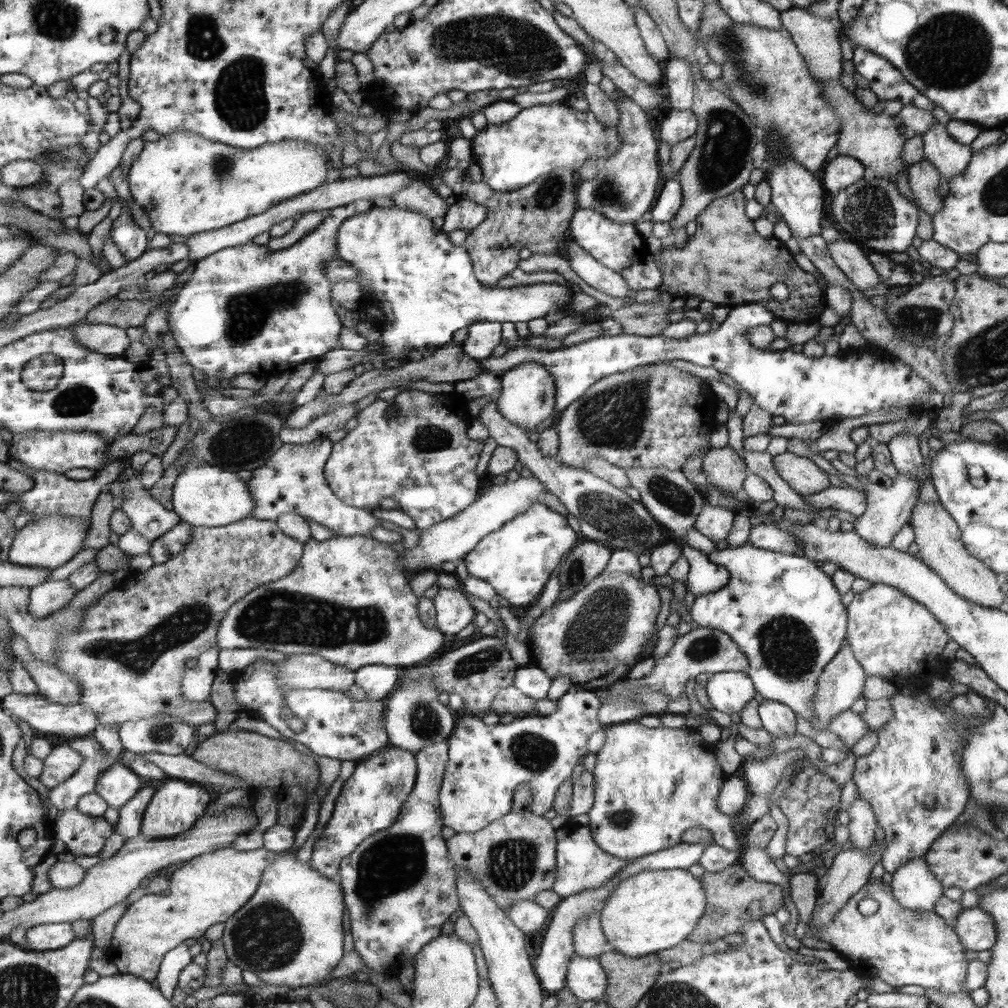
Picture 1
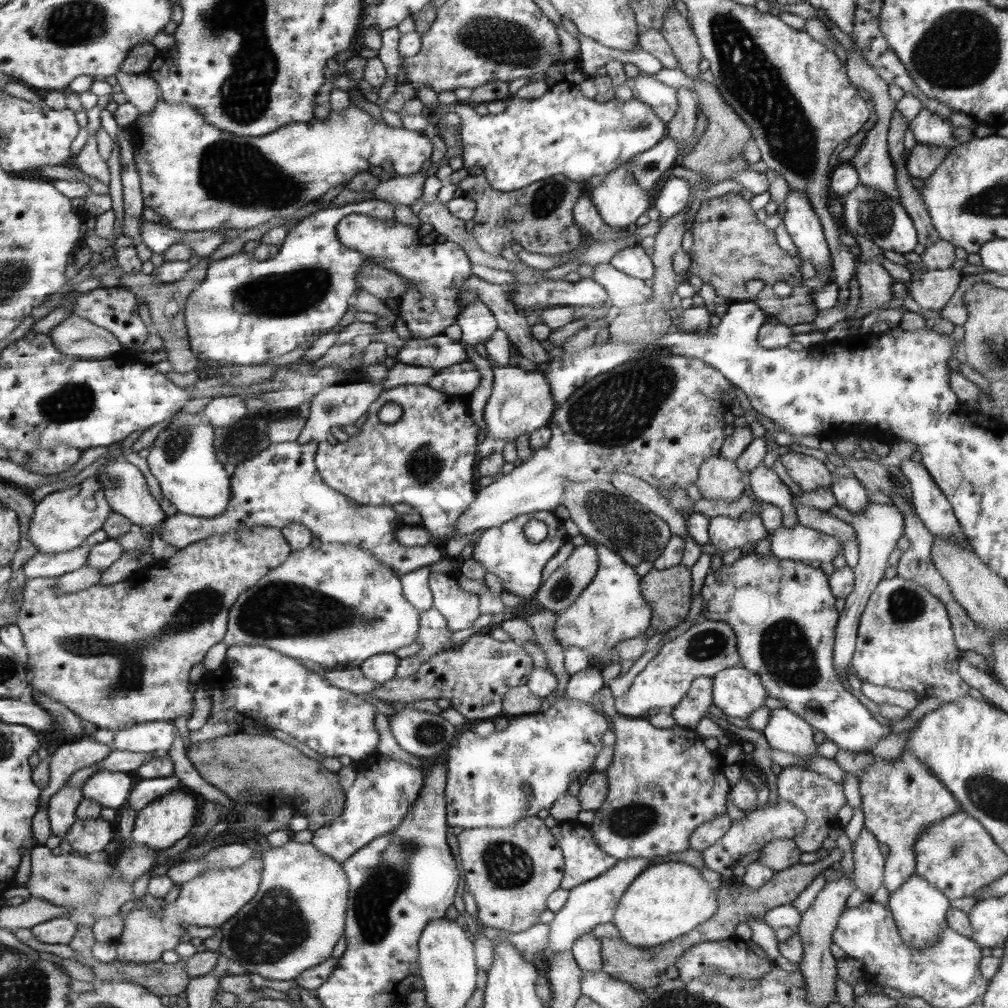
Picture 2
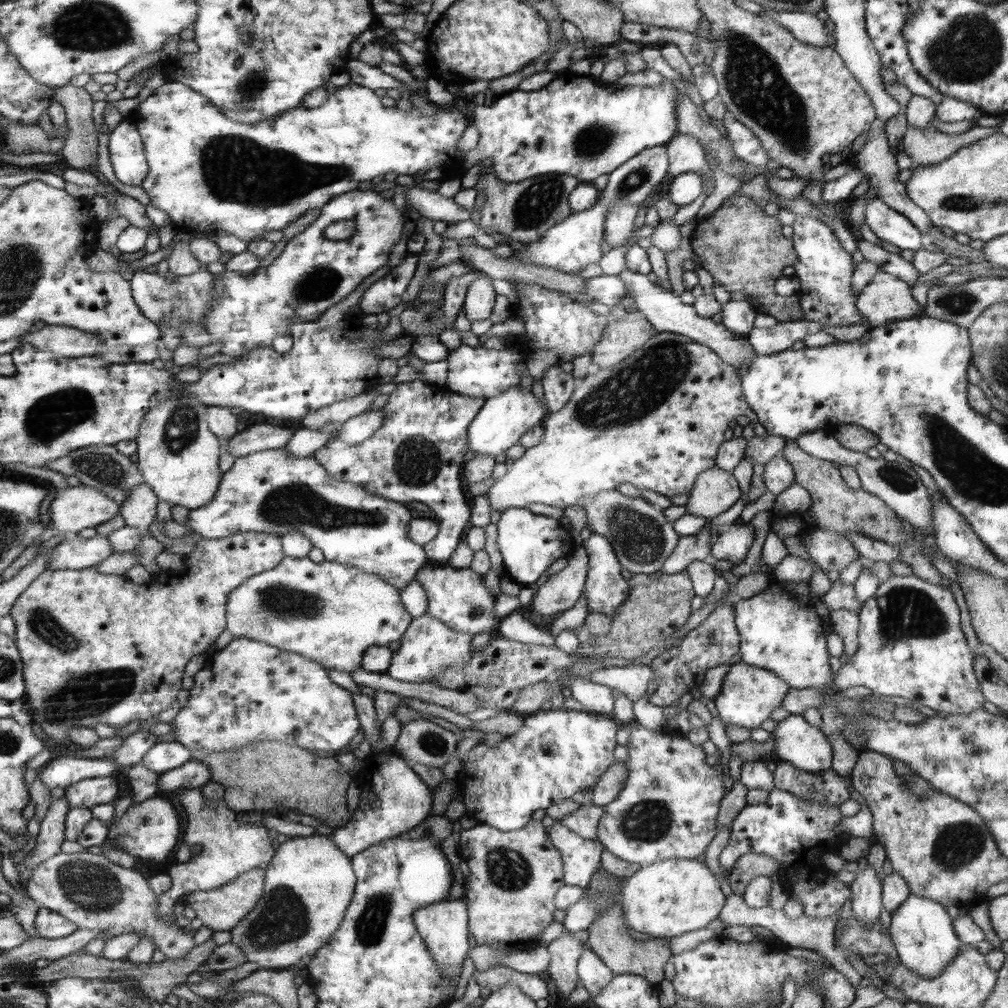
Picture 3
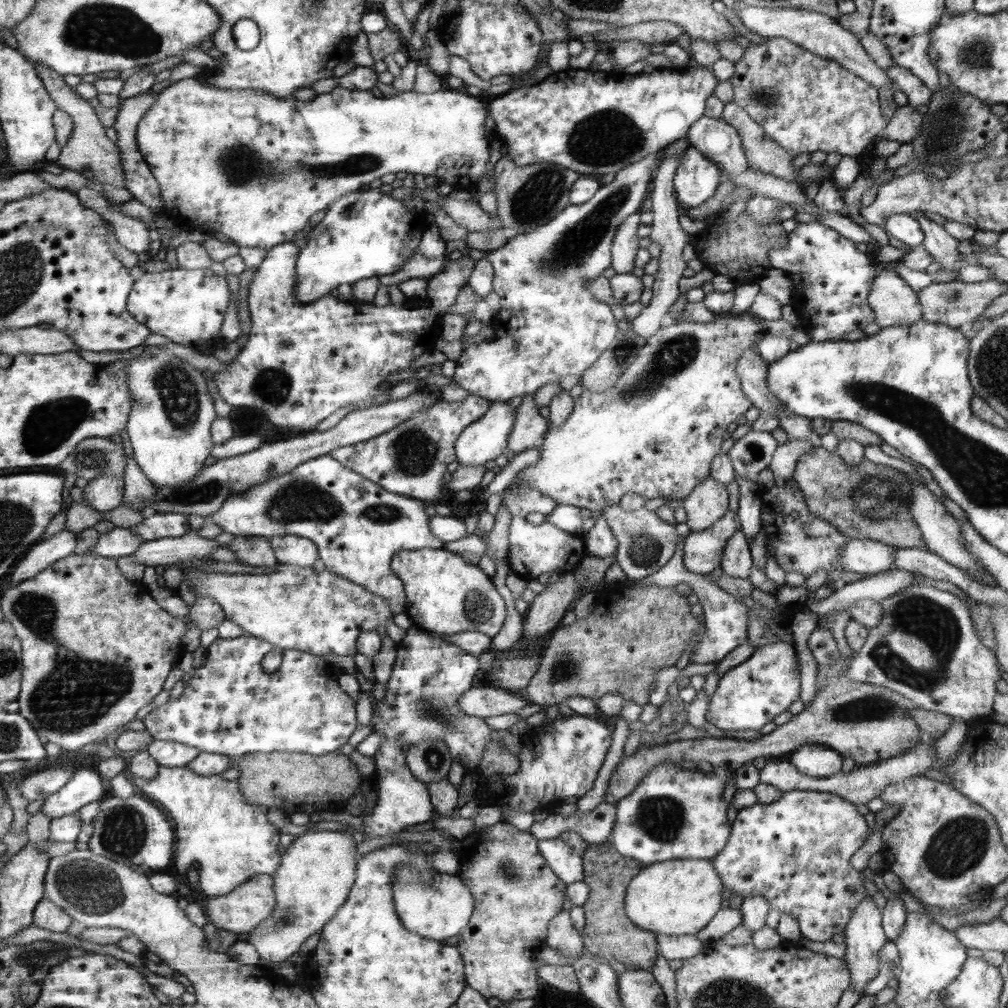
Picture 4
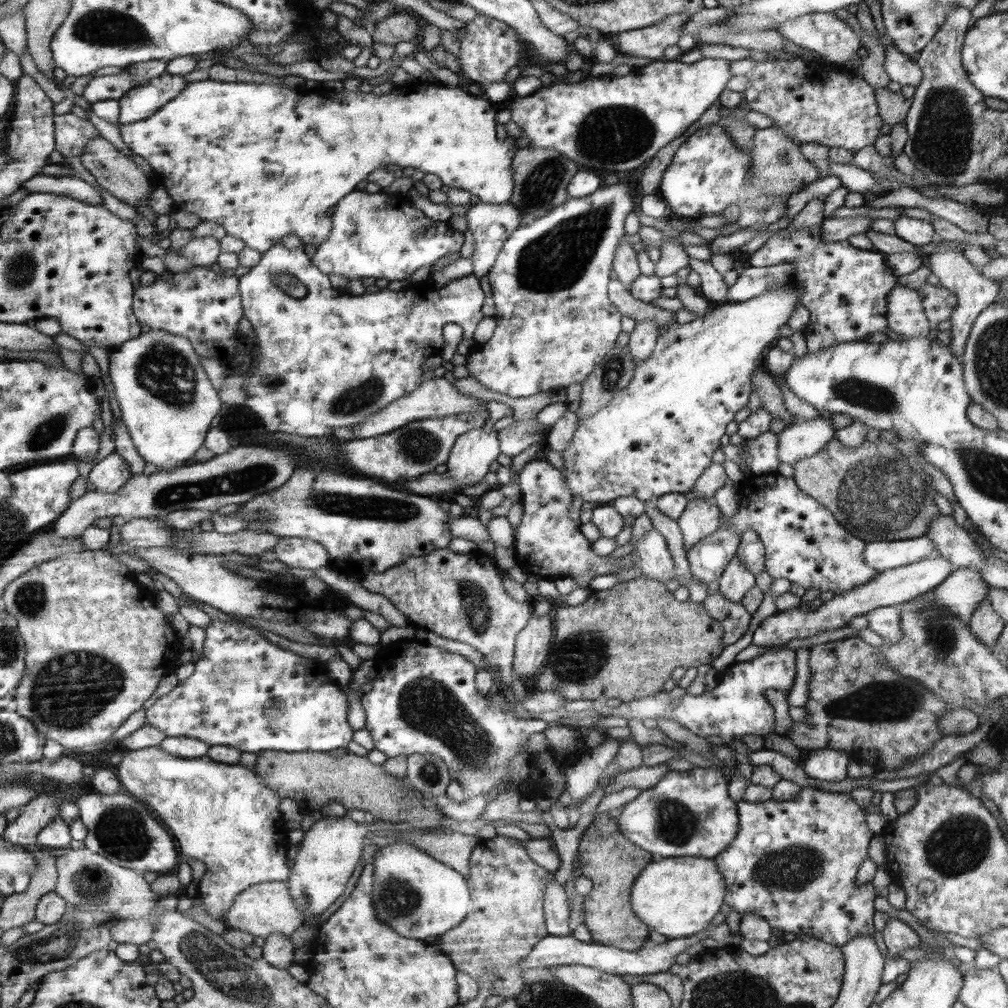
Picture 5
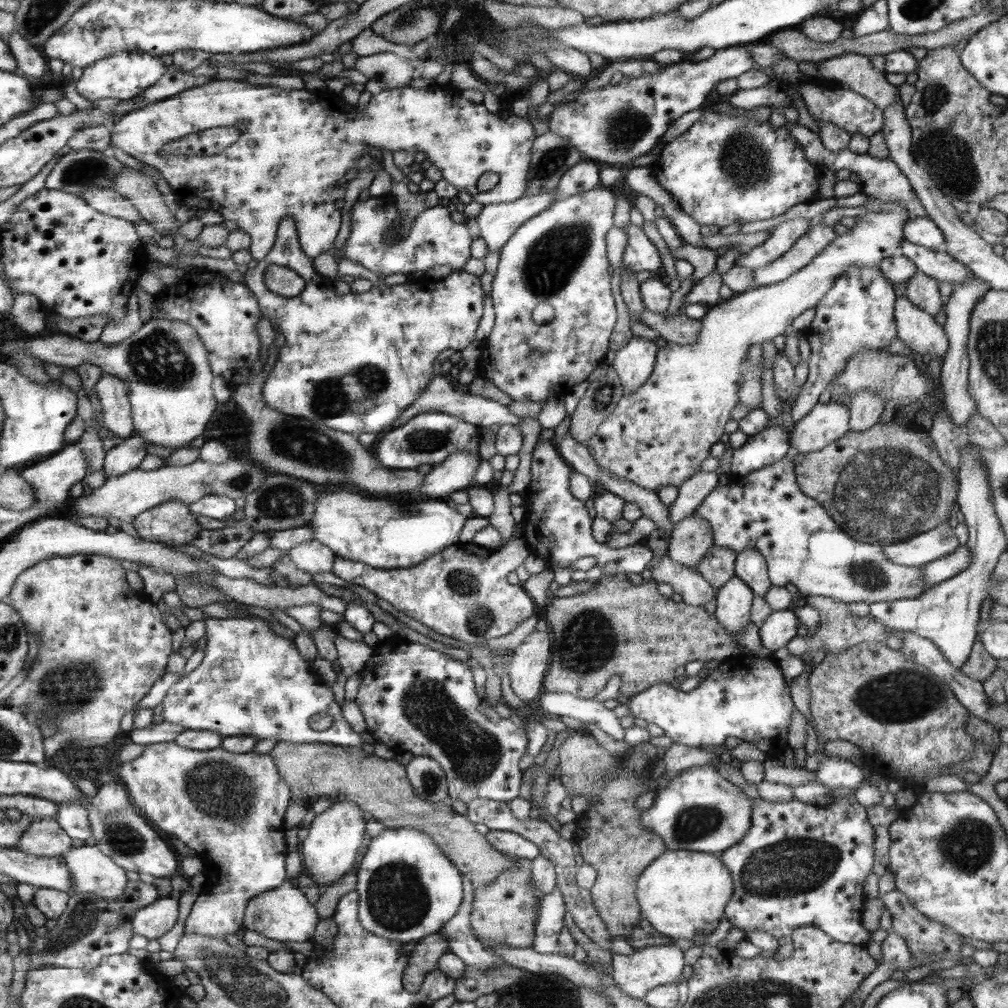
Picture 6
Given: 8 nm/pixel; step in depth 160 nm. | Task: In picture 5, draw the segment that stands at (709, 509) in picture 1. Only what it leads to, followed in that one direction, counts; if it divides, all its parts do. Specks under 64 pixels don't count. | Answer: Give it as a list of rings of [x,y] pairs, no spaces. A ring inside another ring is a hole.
[[[734,555],[730,564],[724,569],[724,573],[720,575],[718,584],[720,594],[734,603],[740,603],[746,597],[746,593],[756,586],[754,575],[748,571],[742,558],[737,555]]]

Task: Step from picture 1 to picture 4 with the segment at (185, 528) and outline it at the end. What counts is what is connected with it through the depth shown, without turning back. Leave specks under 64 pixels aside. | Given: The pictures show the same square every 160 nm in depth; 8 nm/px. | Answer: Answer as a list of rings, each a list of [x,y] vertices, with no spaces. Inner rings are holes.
[[[329,454],[307,460],[295,466],[290,472],[275,476],[266,482],[254,483],[251,488],[242,493],[231,493],[222,508],[219,508],[212,516],[206,517],[218,524],[223,532],[236,536],[273,538],[294,535],[314,541],[320,550],[320,558],[324,561],[326,570],[352,580],[378,597],[384,597],[391,611],[396,613],[405,612],[406,591],[402,580],[392,569],[393,558],[400,551],[442,549],[444,545],[443,540],[434,536],[431,531],[430,516],[424,512],[422,500],[390,492],[368,477],[354,472]]]

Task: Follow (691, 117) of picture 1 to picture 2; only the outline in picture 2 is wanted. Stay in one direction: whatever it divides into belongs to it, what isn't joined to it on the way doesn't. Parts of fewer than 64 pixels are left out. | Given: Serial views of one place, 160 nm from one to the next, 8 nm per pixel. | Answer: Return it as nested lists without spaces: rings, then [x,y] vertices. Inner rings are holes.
[[[667,135],[657,147],[637,156],[632,162],[630,173],[642,188],[652,190],[654,182],[658,182],[662,174],[672,170],[676,158],[678,158],[678,144]]]

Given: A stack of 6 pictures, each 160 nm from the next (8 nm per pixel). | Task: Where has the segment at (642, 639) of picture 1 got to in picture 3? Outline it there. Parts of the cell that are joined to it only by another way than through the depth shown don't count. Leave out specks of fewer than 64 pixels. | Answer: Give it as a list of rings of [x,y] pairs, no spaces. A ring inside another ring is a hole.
[[[592,533],[588,539],[583,540],[583,547],[590,558],[589,576],[586,579],[586,610],[588,614],[600,613],[614,618],[613,616],[618,614],[618,608],[626,604],[632,590],[629,580],[622,576],[624,566],[617,560],[613,543],[609,537],[602,536],[602,533]]]

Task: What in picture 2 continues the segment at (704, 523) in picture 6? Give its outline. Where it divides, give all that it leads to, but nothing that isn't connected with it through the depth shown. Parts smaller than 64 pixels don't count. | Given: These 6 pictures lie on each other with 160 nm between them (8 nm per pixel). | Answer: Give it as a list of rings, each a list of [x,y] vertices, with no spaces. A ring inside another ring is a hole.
[[[711,456],[706,460],[696,482],[702,498],[726,502],[738,500],[747,484],[747,474],[735,461],[726,460],[724,456]]]

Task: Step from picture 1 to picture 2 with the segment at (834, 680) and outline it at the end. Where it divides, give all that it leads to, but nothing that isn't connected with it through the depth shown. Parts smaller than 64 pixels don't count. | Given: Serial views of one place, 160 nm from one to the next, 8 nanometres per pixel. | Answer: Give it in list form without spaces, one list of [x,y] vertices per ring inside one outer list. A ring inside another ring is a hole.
[[[870,503],[862,513],[851,514],[844,507],[836,504],[827,510],[832,516],[840,518],[851,524],[857,532],[859,542],[859,554],[857,566],[853,569],[855,574],[854,588],[846,598],[846,606],[840,612],[838,624],[835,629],[833,642],[833,668],[838,673],[845,670],[848,674],[848,663],[856,649],[858,622],[870,595],[876,586],[884,579],[884,571],[889,566],[890,553],[896,549],[898,539],[905,530],[905,516],[898,511],[896,505],[882,505],[880,503]]]

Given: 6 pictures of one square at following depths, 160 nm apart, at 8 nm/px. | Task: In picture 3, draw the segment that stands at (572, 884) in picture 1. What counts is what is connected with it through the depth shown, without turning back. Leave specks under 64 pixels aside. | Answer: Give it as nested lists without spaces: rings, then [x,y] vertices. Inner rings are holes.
[[[556,821],[548,829],[550,841],[561,852],[564,861],[565,885],[586,890],[593,874],[602,869],[604,846],[598,840],[586,840]]]

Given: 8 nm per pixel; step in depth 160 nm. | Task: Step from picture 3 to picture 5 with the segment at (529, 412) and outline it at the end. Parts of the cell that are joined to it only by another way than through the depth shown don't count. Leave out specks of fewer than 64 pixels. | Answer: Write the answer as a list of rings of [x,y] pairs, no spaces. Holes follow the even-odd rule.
[[[483,426],[459,436],[453,444],[452,454],[445,462],[445,472],[458,486],[478,484],[488,472],[490,464],[501,453],[498,430],[484,429]]]

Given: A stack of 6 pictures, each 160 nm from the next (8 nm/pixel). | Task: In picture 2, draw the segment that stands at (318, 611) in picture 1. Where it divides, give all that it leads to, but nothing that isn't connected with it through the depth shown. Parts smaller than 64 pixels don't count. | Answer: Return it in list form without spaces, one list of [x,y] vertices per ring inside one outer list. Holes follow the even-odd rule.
[[[321,544],[318,549],[308,546],[292,551],[281,567],[244,592],[229,612],[229,632],[223,642],[226,646],[266,645],[296,660],[311,660],[316,666],[360,667],[370,657],[394,653],[416,642],[420,622],[420,613],[404,599],[400,576],[394,570],[355,544]]]

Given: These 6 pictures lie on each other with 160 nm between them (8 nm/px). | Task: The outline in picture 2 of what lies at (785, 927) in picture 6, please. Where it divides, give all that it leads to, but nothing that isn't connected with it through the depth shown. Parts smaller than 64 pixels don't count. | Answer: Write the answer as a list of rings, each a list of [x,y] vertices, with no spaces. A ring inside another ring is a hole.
[[[778,797],[776,802],[768,801],[763,807],[756,810],[745,811],[745,818],[741,821],[734,821],[731,827],[718,840],[716,844],[702,851],[706,867],[722,874],[722,868],[732,868],[734,863],[750,854],[750,852],[761,851],[770,841],[780,839],[794,839],[806,826],[806,815],[801,808],[798,808],[790,801]]]

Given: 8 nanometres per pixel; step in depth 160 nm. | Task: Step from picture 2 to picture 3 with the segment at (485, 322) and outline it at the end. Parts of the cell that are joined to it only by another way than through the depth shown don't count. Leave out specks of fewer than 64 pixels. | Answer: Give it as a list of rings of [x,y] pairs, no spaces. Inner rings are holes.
[[[483,274],[469,284],[463,302],[468,320],[490,318],[497,295],[492,285],[492,279],[491,276]]]

